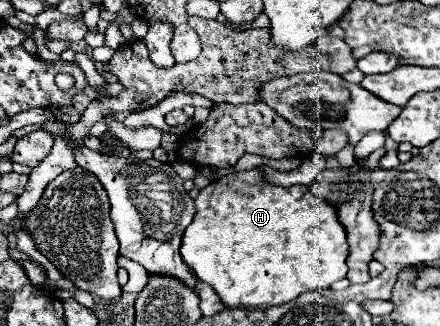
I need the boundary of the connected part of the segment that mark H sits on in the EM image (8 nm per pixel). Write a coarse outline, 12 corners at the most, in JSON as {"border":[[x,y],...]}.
{"border":[[259,169],[201,189],[183,261],[227,307],[347,275],[347,231]]}

